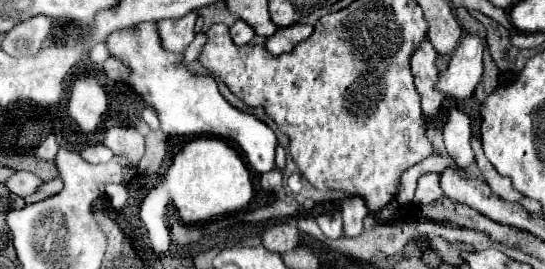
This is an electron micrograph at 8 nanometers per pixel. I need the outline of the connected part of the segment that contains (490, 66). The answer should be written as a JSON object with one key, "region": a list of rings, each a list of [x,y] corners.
{"region":[[[488,49],[484,51],[484,73],[482,73],[482,79],[480,79],[480,85],[476,87],[474,95],[480,99],[480,103],[498,87],[498,67],[496,63],[492,61]]]}

